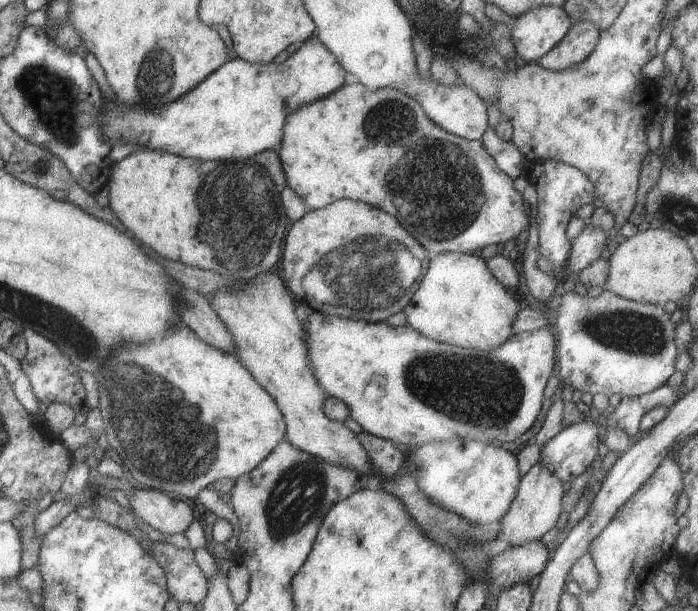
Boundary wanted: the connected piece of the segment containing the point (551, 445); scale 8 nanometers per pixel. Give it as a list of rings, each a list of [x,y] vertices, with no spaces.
[[[591,417],[563,428],[541,449],[541,464],[562,482],[570,482],[580,476],[599,456],[597,418]]]

